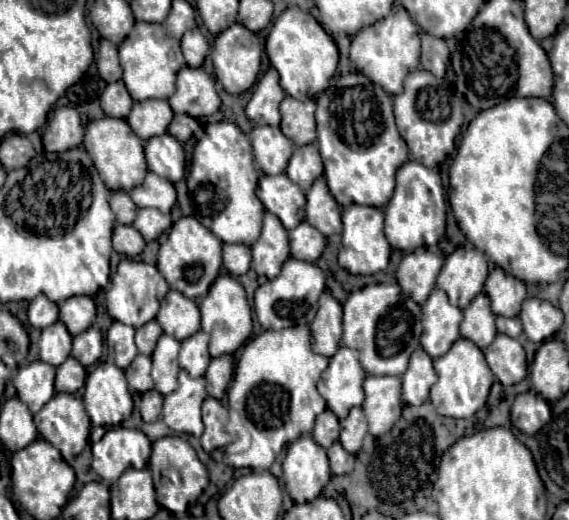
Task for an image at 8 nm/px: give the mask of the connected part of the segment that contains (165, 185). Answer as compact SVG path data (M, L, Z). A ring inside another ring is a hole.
M150 172L146 174L142 184L130 190L130 196L134 198L134 204L138 208L156 208L156 210L162 210L164 214L170 214L170 208L176 202L174 184Z

